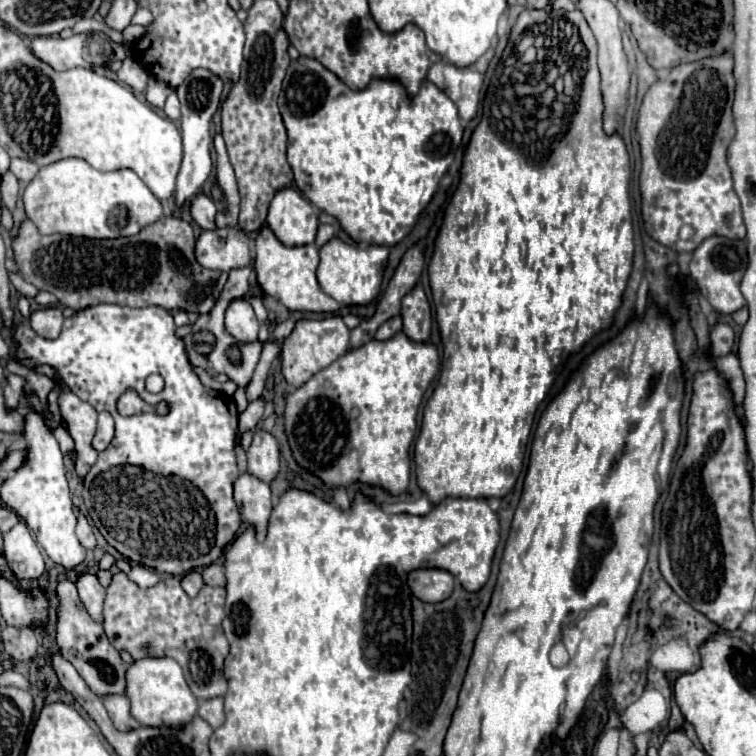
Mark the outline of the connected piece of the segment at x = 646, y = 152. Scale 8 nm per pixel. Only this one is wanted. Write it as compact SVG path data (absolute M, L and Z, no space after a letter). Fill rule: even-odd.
M721 54L719 58L703 58L703 62L697 60L693 64L671 68L667 78L663 82L655 82L643 98L637 118L641 146L641 216L645 222L645 232L675 252L693 252L697 244L709 236L725 236L729 240L745 238L741 206L727 166L727 146L735 134L731 114L733 94L733 56ZM685 224L693 228L693 236L689 240L679 238L679 230Z

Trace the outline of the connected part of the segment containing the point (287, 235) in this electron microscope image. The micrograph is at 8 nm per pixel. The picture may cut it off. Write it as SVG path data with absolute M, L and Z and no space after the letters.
M283 188L271 200L267 226L285 246L305 246L315 242L319 220L297 188Z

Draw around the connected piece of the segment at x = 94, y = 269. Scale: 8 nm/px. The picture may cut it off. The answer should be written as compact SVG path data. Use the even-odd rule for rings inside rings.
M163 216L135 236L115 240L89 240L65 234L41 236L35 224L25 220L13 240L13 252L27 282L55 294L63 306L73 310L95 304L121 304L133 308L161 306L165 310L175 310L175 294L181 294L177 306L201 314L215 306L227 282L227 272L199 266L193 242L195 234L191 232L191 224L175 216Z

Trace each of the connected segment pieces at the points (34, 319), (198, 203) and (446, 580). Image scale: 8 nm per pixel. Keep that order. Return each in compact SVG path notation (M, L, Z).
M57 306L35 310L29 316L29 326L41 338L57 338L61 334L61 324L63 324L63 314L61 314L61 308Z
M199 194L193 202L191 202L191 216L195 218L195 222L203 228L203 230L215 230L215 202L211 198L207 198L205 194Z
M413 570L407 576L409 590L423 602L443 602L451 596L455 578L445 570Z

